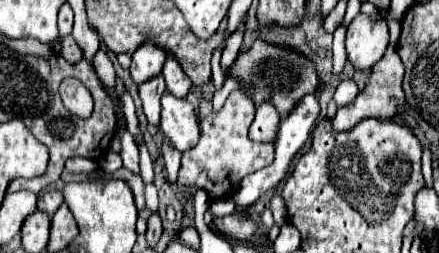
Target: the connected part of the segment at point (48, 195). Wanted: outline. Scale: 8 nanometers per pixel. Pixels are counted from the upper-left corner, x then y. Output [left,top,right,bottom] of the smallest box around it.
[38,189,64,215]

